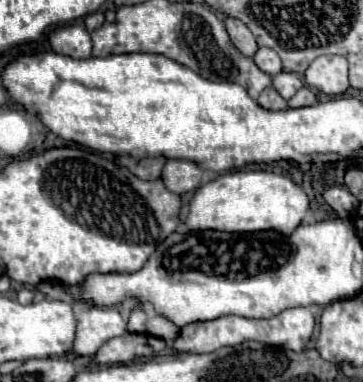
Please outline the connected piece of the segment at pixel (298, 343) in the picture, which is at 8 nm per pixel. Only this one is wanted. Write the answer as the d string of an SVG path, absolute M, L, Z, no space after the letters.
M288 308L282 314L268 318L268 320L250 320L242 316L222 316L210 322L194 322L184 328L180 328L180 334L174 342L174 348L178 352L192 352L192 354L202 354L202 352L214 352L224 346L238 346L244 340L258 340L266 342L270 346L282 346L286 350L304 350L306 344L310 342L310 336L314 332L314 314L308 308Z

